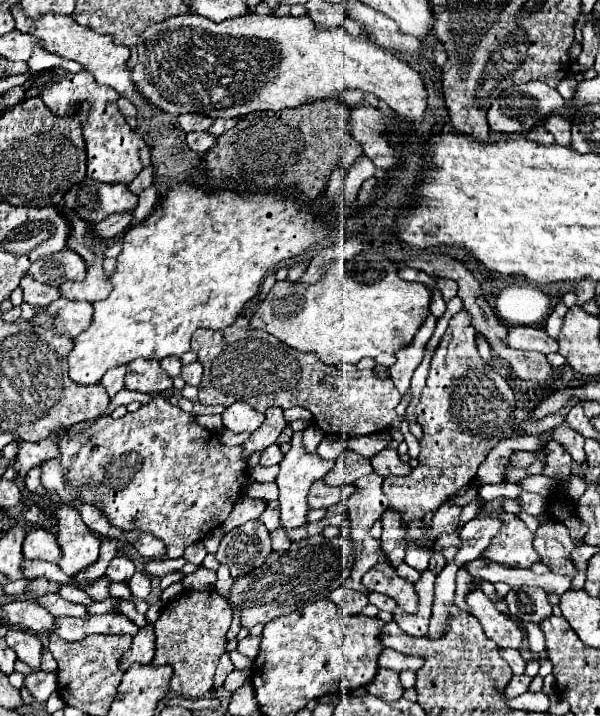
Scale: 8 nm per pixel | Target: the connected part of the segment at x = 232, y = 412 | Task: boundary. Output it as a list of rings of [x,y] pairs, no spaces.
[[[234,402],[222,412],[224,428],[232,432],[254,432],[264,422],[264,414],[256,412],[246,402]]]

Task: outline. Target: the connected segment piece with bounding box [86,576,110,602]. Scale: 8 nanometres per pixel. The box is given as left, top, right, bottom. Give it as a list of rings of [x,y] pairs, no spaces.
[[[104,576],[102,580],[98,580],[94,586],[90,586],[90,588],[86,588],[86,592],[94,598],[94,600],[106,600],[110,594],[108,594],[108,584],[110,584],[110,580]]]

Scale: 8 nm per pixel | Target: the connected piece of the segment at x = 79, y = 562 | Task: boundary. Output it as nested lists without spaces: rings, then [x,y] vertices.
[[[58,508],[58,536],[62,542],[62,564],[60,570],[68,576],[74,576],[80,568],[94,564],[98,560],[100,540],[90,534],[76,510],[68,512]]]

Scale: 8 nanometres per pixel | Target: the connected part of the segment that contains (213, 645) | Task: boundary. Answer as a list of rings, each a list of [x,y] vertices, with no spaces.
[[[184,590],[176,600],[168,602],[154,622],[156,632],[156,654],[154,666],[172,666],[174,674],[170,678],[170,690],[182,694],[184,698],[202,698],[212,690],[212,678],[218,658],[226,652],[226,632],[232,624],[230,604],[216,592],[196,592]]]

